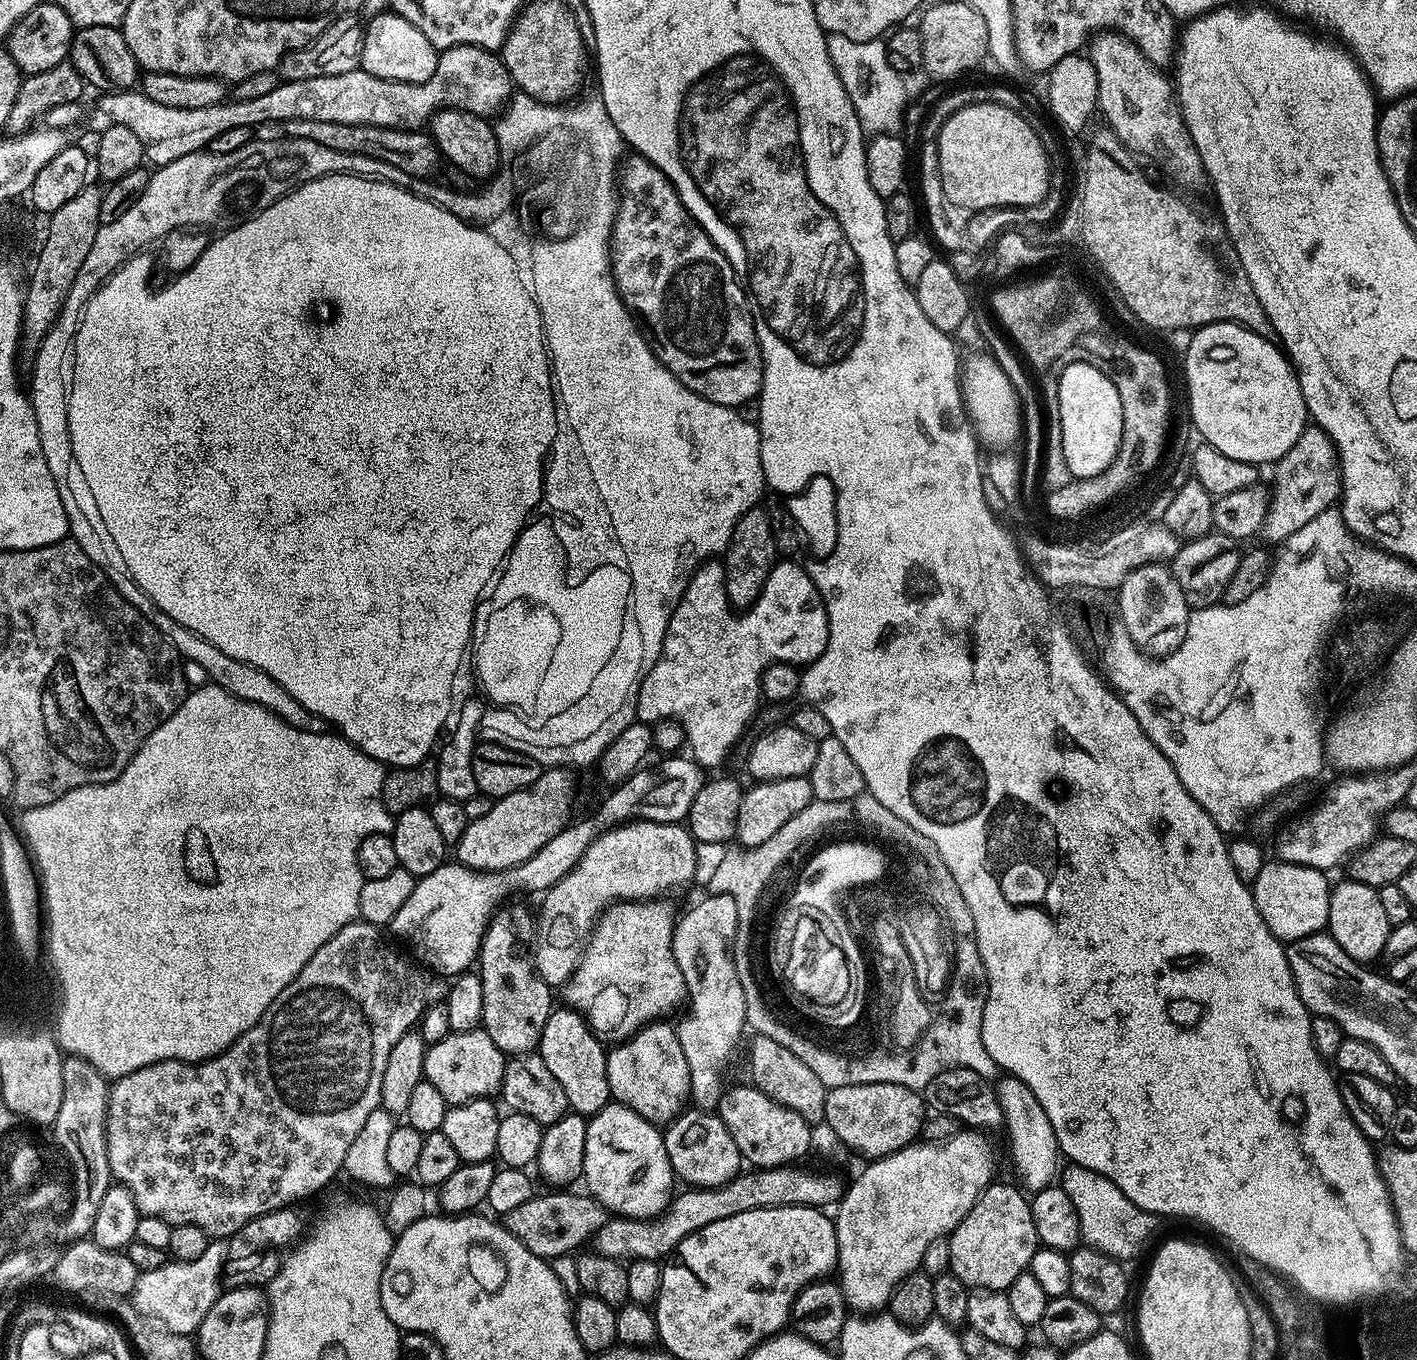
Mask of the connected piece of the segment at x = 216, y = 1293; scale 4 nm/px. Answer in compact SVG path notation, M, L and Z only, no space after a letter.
M224 1238L213 1239L207 1246L202 1258L194 1258L193 1260L173 1259L171 1262L158 1266L158 1270L150 1270L142 1272L139 1279L136 1280L136 1288L131 1292L130 1299L138 1310L142 1310L144 1314L150 1314L154 1318L164 1320L166 1326L170 1326L170 1330L174 1330L183 1336L192 1336L197 1331L202 1322L202 1318L206 1318L206 1314L210 1314L210 1306L214 1306L214 1302L220 1297L222 1291L222 1277L224 1275L224 1264L228 1261L228 1241Z

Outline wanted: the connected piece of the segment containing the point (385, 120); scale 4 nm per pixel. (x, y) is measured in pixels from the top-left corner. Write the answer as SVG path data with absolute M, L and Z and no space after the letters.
M469 44L445 48L436 57L436 69L430 78L421 84L407 84L374 78L374 74L357 70L346 74L330 74L330 78L302 78L302 82L283 81L274 90L261 94L259 98L225 99L223 104L202 106L199 110L177 110L174 106L158 106L158 102L150 102L143 91L109 92L101 95L100 112L108 124L127 126L144 147L144 158L149 165L159 166L178 162L178 158L186 158L186 154L203 152L218 134L225 130L235 130L237 126L246 126L253 130L262 124L286 122L287 120L309 120L310 122L346 122L347 124L365 124L366 126L382 126L414 132L423 129L431 121L432 113L441 108L457 108L466 110L475 116L491 117L497 113L513 95L514 85L506 70L504 61L495 51L486 48L475 48Z

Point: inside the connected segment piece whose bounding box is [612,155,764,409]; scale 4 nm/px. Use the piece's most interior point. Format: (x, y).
(691, 305)

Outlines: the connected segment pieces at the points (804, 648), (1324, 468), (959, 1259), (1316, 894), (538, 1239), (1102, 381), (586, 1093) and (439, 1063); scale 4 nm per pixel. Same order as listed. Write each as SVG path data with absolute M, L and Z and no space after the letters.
M784 558L773 564L766 578L766 586L762 586L762 594L758 594L751 606L740 611L728 601L723 563L701 564L689 579L684 599L670 618L660 657L637 692L636 720L649 726L659 720L679 722L684 731L687 751L692 751L689 752L691 759L701 769L718 767L731 754L740 735L747 730L756 707L762 704L760 683L766 669L772 664L807 666L826 650L828 615L824 609L824 599L814 586L807 567L794 561Z
M1309 426L1298 438L1298 442L1294 442L1294 446L1286 450L1274 471L1276 486L1273 486L1270 494L1262 536L1268 540L1283 542L1290 538L1290 534L1294 534L1294 530L1302 530L1306 522L1318 518L1318 514L1322 514L1325 508L1337 503L1341 490L1336 448L1321 428Z
M993 1182L984 1188L974 1206L970 1206L966 1218L962 1218L962 1222L958 1222L958 1226L947 1237L949 1269L958 1278L962 1278L969 1290L1007 1290L1010 1282L1018 1278L1018 1274L1028 1271L1028 1264L1040 1244L1038 1234L1034 1230L1029 1197L1013 1184Z
M1279 858L1269 859L1262 866L1258 878L1250 885L1252 897L1258 914L1262 914L1262 922L1266 922L1270 934L1277 940L1291 942L1327 929L1332 888L1324 876L1327 875L1319 868L1291 864Z
M548 1190L545 1196L534 1194L530 1202L523 1206L503 1213L502 1223L505 1228L530 1250L530 1254L553 1258L552 1256L564 1256L567 1252L575 1253L583 1249L584 1244L591 1241L610 1219L608 1209L603 1208L600 1203L590 1194L579 1196L572 1190Z
M1086 362L1063 365L1058 377L1062 451L1070 474L1077 480L1102 474L1102 470L1114 462L1122 442L1122 398L1118 398L1114 382Z
M553 1007L542 1030L538 1055L542 1062L546 1062L550 1074L554 1074L558 1086L562 1086L566 1102L573 1113L591 1118L610 1103L610 1082L606 1082L608 1054L605 1045L575 1008Z
M483 1027L469 1032L449 1032L446 1038L428 1045L424 1055L424 1079L446 1098L448 1105L492 1098L502 1086L506 1054L494 1046L494 1038Z

